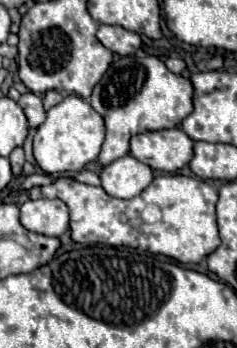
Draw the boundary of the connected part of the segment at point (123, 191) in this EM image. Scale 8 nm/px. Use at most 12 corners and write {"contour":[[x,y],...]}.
{"contour":[[131,154],[107,164],[101,188],[121,200],[141,194],[153,180]]}

